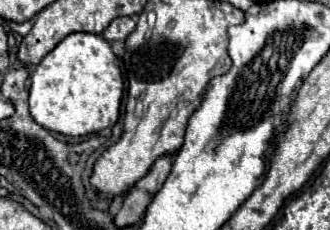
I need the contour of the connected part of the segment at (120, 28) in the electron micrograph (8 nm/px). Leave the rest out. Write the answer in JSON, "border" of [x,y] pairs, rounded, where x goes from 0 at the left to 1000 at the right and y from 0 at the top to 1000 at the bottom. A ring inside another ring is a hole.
{"border":[[[348,78],[324,113],[324,130],[312,139],[312,165],[330,174],[330,183],[342,183],[342,174],[367,174],[373,183],[403,130],[409,130],[409,87],[403,78]]]}

